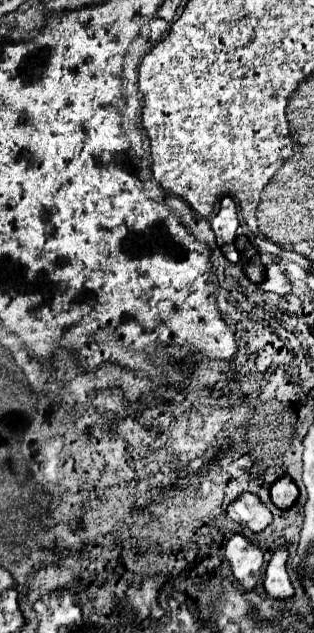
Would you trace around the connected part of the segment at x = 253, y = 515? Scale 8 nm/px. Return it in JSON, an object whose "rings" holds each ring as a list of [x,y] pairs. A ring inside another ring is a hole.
{"rings":[[[242,493],[236,501],[232,501],[228,505],[228,517],[246,525],[254,533],[262,531],[272,523],[270,509],[254,493]]]}

